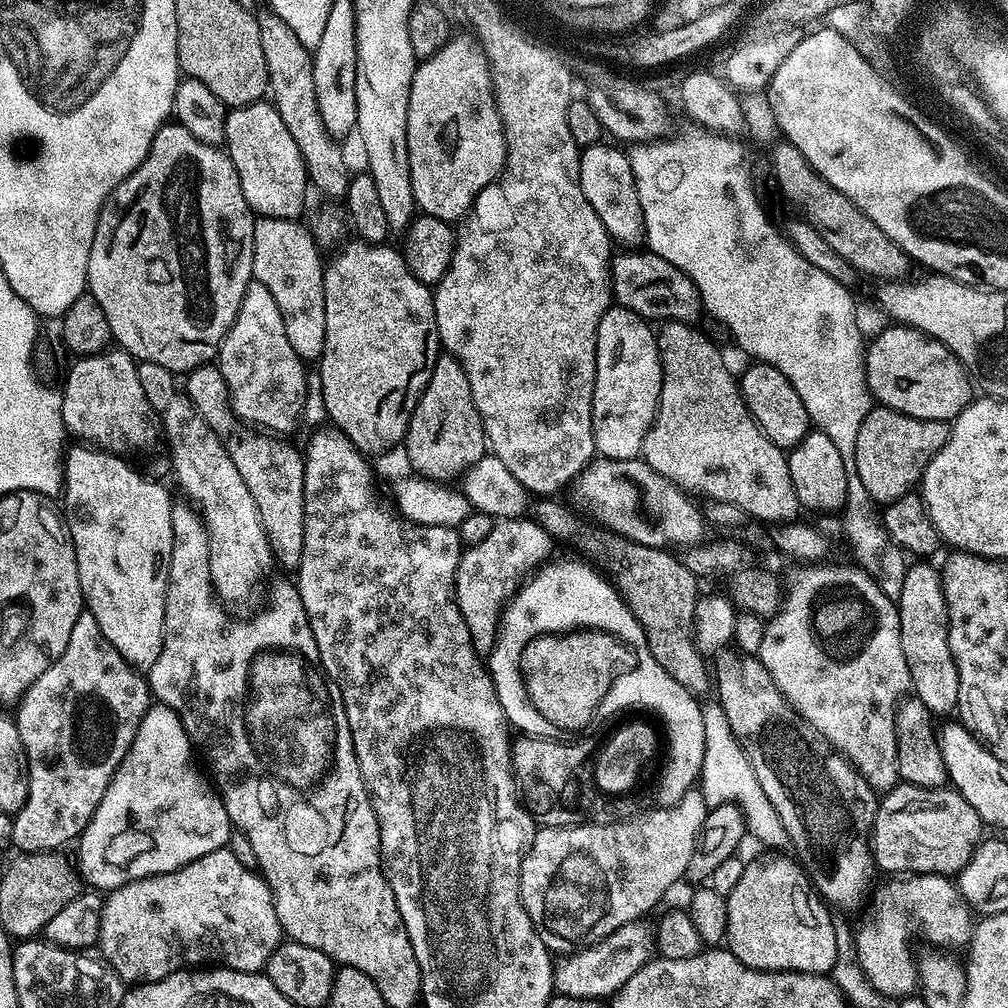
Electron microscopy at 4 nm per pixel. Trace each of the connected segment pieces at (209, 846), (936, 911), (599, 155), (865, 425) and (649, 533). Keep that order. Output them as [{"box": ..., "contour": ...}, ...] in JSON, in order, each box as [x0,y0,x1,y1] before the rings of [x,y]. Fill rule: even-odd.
[{"box":[78,702,234,890],"contour":[[[159,702],[149,706],[134,734],[130,750],[122,758],[110,786],[106,786],[106,794],[102,794],[102,802],[98,802],[90,822],[78,838],[78,871],[85,885],[96,890],[120,888],[130,880],[173,872],[227,845],[234,829],[226,814],[226,806],[215,787],[207,779],[204,781],[199,770],[192,765],[192,752],[194,756],[193,742],[186,734],[180,715]]]},{"box":[856,872,974,997],"contour":[[[935,872],[923,874],[904,874],[899,878],[892,878],[889,884],[884,884],[875,889],[876,905],[872,908],[872,917],[864,924],[864,929],[857,931],[856,944],[858,960],[869,982],[880,992],[882,997],[896,996],[907,997],[915,993],[918,988],[918,968],[914,963],[914,952],[908,949],[908,927],[912,924],[912,916],[924,928],[925,932],[940,946],[952,946],[948,944],[967,945],[972,938],[974,916],[964,897],[960,895],[960,889],[947,876],[937,876]]]},{"box":[580,142,644,246],"contour":[[[607,142],[587,145],[580,154],[580,185],[586,194],[586,202],[594,206],[602,226],[606,226],[608,235],[620,246],[640,246],[644,239],[644,215],[642,202],[638,202],[638,186],[634,170],[627,155]]]},{"box":[854,406,949,506],"contour":[[[874,406],[858,429],[858,446],[854,446],[854,462],[858,462],[858,478],[866,485],[866,494],[877,506],[887,506],[909,495],[924,479],[926,466],[948,441],[949,425],[942,420],[910,418],[893,408]]]},{"box":[574,456,706,548],"contour":[[[600,456],[581,470],[574,480],[575,486],[579,507],[595,523],[642,546],[664,548],[672,546],[668,544],[692,544],[706,527],[701,509],[692,505],[693,497],[654,471],[642,458],[611,460]]]}]

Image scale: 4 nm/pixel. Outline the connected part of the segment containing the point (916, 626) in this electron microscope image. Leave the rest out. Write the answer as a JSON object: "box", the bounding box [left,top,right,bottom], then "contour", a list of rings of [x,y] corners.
{"box":[896,562,958,717],"contour":[[[928,562],[909,563],[906,578],[902,582],[902,594],[896,600],[896,609],[902,638],[902,654],[906,657],[906,666],[910,666],[911,691],[915,699],[921,700],[937,717],[944,716],[947,712],[955,713],[958,702],[958,670],[948,645],[948,611],[939,571],[935,567],[932,569]]]}

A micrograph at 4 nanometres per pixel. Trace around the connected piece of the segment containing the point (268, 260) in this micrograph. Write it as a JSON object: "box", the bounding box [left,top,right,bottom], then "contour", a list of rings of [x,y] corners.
{"box":[252,219,326,362],"contour":[[[261,219],[254,226],[254,258],[252,259],[252,274],[255,280],[262,282],[266,290],[278,302],[278,310],[282,314],[282,326],[286,326],[286,338],[305,362],[319,361],[326,346],[326,298],[324,297],[325,261],[320,261],[321,249],[312,239],[311,231],[304,228],[296,220]]]}

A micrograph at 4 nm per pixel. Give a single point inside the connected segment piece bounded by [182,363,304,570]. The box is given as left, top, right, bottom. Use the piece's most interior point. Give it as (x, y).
(273, 470)

